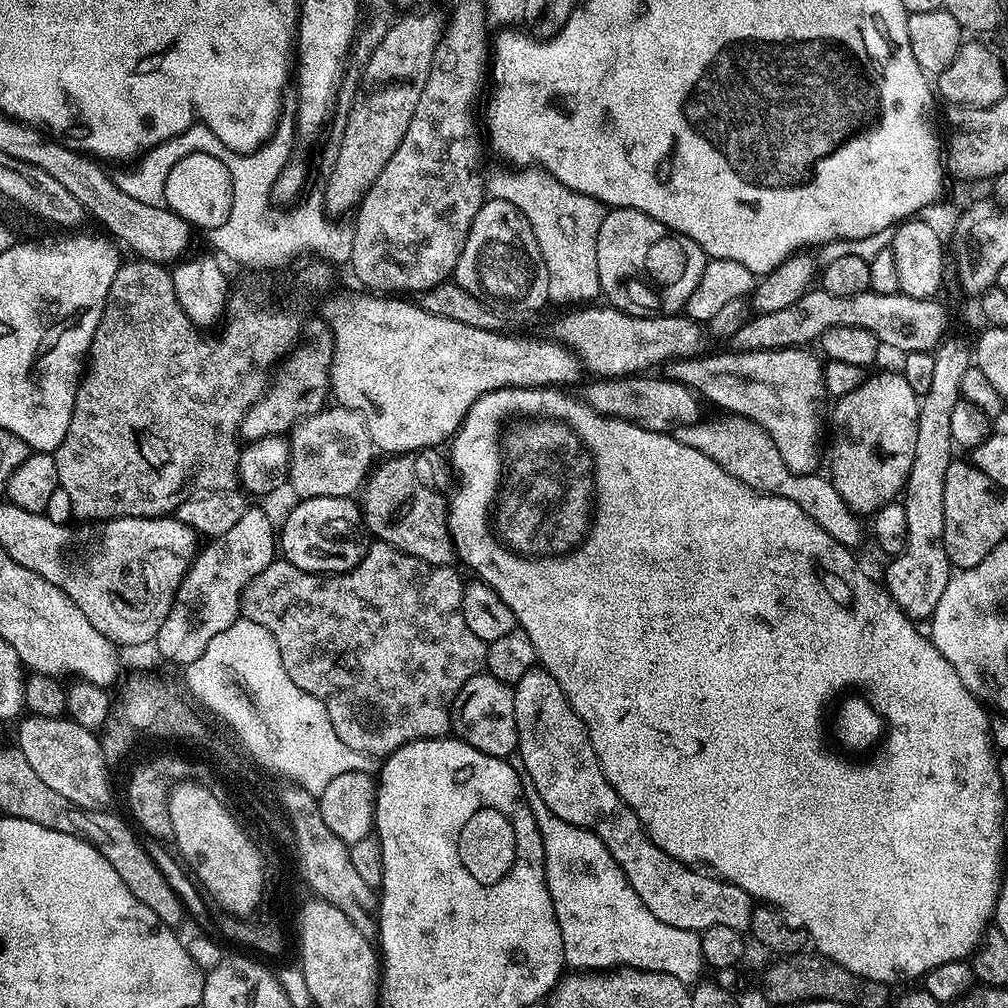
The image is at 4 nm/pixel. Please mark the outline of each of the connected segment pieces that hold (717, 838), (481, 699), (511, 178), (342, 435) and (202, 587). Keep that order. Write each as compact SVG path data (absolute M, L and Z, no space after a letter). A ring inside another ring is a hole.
M549 386L549 387L547 387L547 388L499 388L499 389L498 389L498 390L494 390L494 391L493 391L493 392L487 392L487 393L486 393L486 394L482 394L482 398L478 398L478 402L474 402L474 406L470 406L470 410L469 410L469 411L468 411L468 413L467 413L467 414L466 414L466 415L464 415L464 420L463 420L463 421L462 421L462 422L461 422L461 424L460 424L460 428L459 428L459 429L458 429L458 430L457 430L457 432L456 432L456 435L455 435L455 436L453 436L453 437L452 437L452 439L451 439L451 441L450 441L450 447L452 447L452 456L451 456L451 452L450 452L450 464L451 464L451 467L452 467L452 468L453 468L453 469L455 469L455 471L456 471L456 468L457 468L457 470L458 470L458 471L460 471L460 485L458 485L458 486L457 486L457 488L456 488L456 493L454 493L454 494L453 494L453 496L450 496L450 503L449 503L449 504L448 504L448 529L449 529L449 530L450 530L450 532L451 532L451 534L452 534L452 540L453 540L453 544L454 544L454 545L455 545L455 547L456 547L456 554L457 554L457 557L459 557L459 559L460 559L460 560L461 560L461 561L462 561L462 560L463 560L463 559L464 559L464 560L465 560L465 562L466 562L466 563L468 563L468 568L469 568L469 570L470 570L470 571L472 571L472 572L477 572L477 574L478 574L478 575L480 575L480 576L477 576L477 577L479 577L479 579L480 579L480 580L481 580L481 581L483 581L483 583L485 583L485 584L488 584L488 585L490 585L490 586L491 586L491 587L492 587L492 588L493 588L493 589L494 589L494 591L496 591L496 593L497 593L497 594L498 594L498 598L502 598L502 602L506 602L506 606L510 606L510 610L514 610L514 614L515 614L515 615L516 615L516 623L517 623L517 625L518 625L518 628L519 628L519 629L520 629L520 630L522 630L522 631L524 631L524 632L525 632L525 633L526 633L526 635L528 635L528 636L529 636L529 638L530 638L530 641L532 641L532 642L533 642L533 646L534 646L534 650L535 650L535 651L536 651L536 659L537 659L537 661L538 661L538 664L539 664L539 667L541 667L541 668L543 668L543 669L544 669L544 671L546 671L546 672L548 672L548 673L550 673L550 675L551 675L551 676L552 676L552 677L553 677L553 678L554 678L554 682L558 682L558 686L562 686L562 694L566 694L566 698L567 698L567 699L568 699L568 701L569 701L569 702L570 702L570 706L571 706L571 707L572 707L572 708L573 708L573 710L575 710L575 712L576 712L576 713L577 713L577 714L578 714L578 718L582 718L582 722L583 722L583 723L584 723L584 725L585 725L585 726L586 726L586 730L587 730L587 731L588 731L588 737L589 737L589 738L590 738L590 742L591 742L591 743L592 743L592 745L593 745L593 746L594 746L594 754L595 754L595 755L596 755L596 757L597 757L597 758L598 758L598 762L599 762L599 763L600 763L600 765L601 765L601 766L602 766L602 774L606 774L606 778L607 778L607 779L608 779L608 781L609 781L609 782L610 782L610 786L614 786L614 790L615 790L615 791L616 791L616 792L617 792L617 793L618 793L618 794L619 794L619 796L620 796L620 797L621 797L621 798L622 798L622 802L626 802L626 806L630 806L630 810L631 810L631 811L632 811L632 813L634 813L634 815L636 815L636 817L637 817L637 818L638 818L638 822L639 822L639 823L640 823L640 824L641 824L641 826L643 826L643 828L644 828L644 832L645 832L645 834L647 834L647 835L648 835L648 836L649 836L649 837L650 837L650 838L651 838L651 839L652 839L652 841L653 841L653 842L654 842L654 843L655 843L655 844L657 844L657 846L659 846L659 848L660 848L660 849L662 849L662 851L663 851L663 852L665 852L665 853L666 853L666 854L670 854L670 855L671 855L671 856L673 856L673 857L674 857L674 858L675 858L675 859L676 859L676 860L681 860L681 862L683 862L683 864L686 864L686 865L689 865L689 866L703 866L703 867L704 867L704 868L705 868L705 869L708 869L708 870L711 870L711 871L712 871L712 872L713 872L713 873L715 873L715 875L717 875L717 876L719 876L719 877L720 877L720 879L722 879L722 880L728 880L728 881L730 881L730 883L732 883L732 884L733 884L733 885L734 885L734 886L738 886L738 887L739 887L739 888L741 888L741 889L742 889L742 890L746 890L746 894L747 894L747 895L748 895L748 896L751 896L751 897L752 897L752 899L753 899L753 901L756 901L756 902L763 902L763 903L764 903L764 904L765 904L765 905L768 905L768 906L771 906L771 907L773 907L773 908L775 908L775 909L777 909L777 910L779 910L779 911L781 911L781 912L783 912L783 913L785 913L785 914L787 914L787 915L788 915L788 916L789 916L789 917L791 917L791 919L792 919L792 920L793 920L793 921L795 921L795 923L796 923L796 924L797 924L797 925L799 925L799 927L801 927L801 928L803 928L803 929L804 929L804 931L805 931L805 932L807 932L807 933L808 933L808 935L809 935L809 937L810 937L810 940L811 940L811 943L812 943L812 944L813 944L813 945L814 945L814 944L815 944L815 943L816 943L816 948L815 948L815 951L816 951L816 952L817 952L817 953L819 953L819 955L821 955L821 956L825 956L825 957L826 957L826 958L830 958L830 959L831 959L831 960L833 960L833 961L834 961L834 962L838 962L838 966L842 966L842 967L843 967L843 968L845 968L845 969L846 969L846 970L850 970L850 974L858 974L858 975L859 975L859 976L861 976L861 977L862 977L862 978L870 978L870 979L871 979L871 980L873 980L873 981L874 981L874 982L878 982L878 983L879 983L879 984L887 984L887 985L889 985L889 986L895 986L895 984L896 984L896 983L898 983L898 982L899 982L899 980L916 980L916 981L919 981L919 980L920 980L920 979L921 979L921 978L922 978L922 977L924 977L924 976L925 976L925 975L926 975L926 974L927 974L927 972L929 972L929 971L930 971L930 970L934 970L934 966L942 966L942 965L943 965L943 964L945 964L945 963L946 963L946 962L954 962L954 961L955 961L955 960L968 960L968 959L969 959L969 957L971 957L971 956L972 956L972 955L973 955L973 953L975 953L975 951L976 951L976 949L977 949L977 948L979 948L979 946L980 946L980 941L981 941L981 940L983 940L983 939L984 939L984 934L985 934L985 932L987 932L987 931L988 931L988 929L989 929L989 927L990 927L990 925L991 925L991 924L992 924L992 923L993 923L993 920L994 920L994 917L995 917L995 915L996 915L996 899L997 899L997 898L998 898L998 894L999 894L999 893L1000 893L1000 881L1001 881L1001 879L1002 879L1002 873L1000 873L1000 867L1002 867L1002 866L1003 866L1003 864L1004 864L1004 792L1006 792L1006 785L1004 785L1004 783L1003 783L1003 782L1002 782L1002 778L1001 778L1001 777L1000 777L1000 766L999 766L999 763L998 763L998 756L997 756L997 753L996 753L996 752L995 752L995 751L994 751L994 745L993 745L993 743L992 743L992 729L991 729L991 727L990 727L990 716L987 716L987 714L986 714L986 713L984 713L984 708L983 708L983 706L984 706L984 707L985 707L985 705L984 705L984 704L983 704L983 703L981 703L981 701L980 701L980 700L979 700L979 699L978 699L978 697L976 697L976 695L975 695L975 694L974 694L974 693L972 693L972 691L970 691L970 690L969 690L969 689L968 689L968 687L967 687L967 686L966 686L966 685L964 685L964 683L963 683L963 682L962 682L962 678L958 678L958 670L954 670L954 666L950 666L950 662L949 662L949 661L948 661L948 659L946 659L946 657L945 657L945 656L943 656L943 654L941 654L941 652L939 652L939 651L938 651L938 650L937 650L937 649L936 649L936 648L935 648L935 646L933 646L933 644L932 644L932 642L931 642L931 639L929 639L929 637L928 637L928 636L927 636L927 635L925 635L925 633L924 633L924 636L923 636L923 634L922 634L922 633L920 633L920 632L919 632L919 630L918 630L918 629L916 629L916 628L915 628L915 626L917 626L917 625L916 625L916 624L915 624L915 623L914 623L914 620L913 620L913 619L912 619L912 618L911 618L911 617L909 617L909 616L908 616L908 615L907 615L907 613L905 613L905 612L904 612L904 611L903 611L903 609L901 609L901 608L900 608L900 607L899 607L899 605L897 605L897 604L896 604L896 603L895 603L895 601L893 601L893 600L892 600L892 596L891 596L891 594L890 594L890 593L889 593L889 592L888 592L888 590L887 590L887 588L886 588L886 587L884 587L884 586L881 586L881 585L880 585L880 584L879 584L879 586L878 586L878 585L876 585L876 584L875 584L875 582L874 582L874 581L872 581L872 580L871 580L871 578L870 578L870 577L868 577L868 576L867 576L867 574L866 574L866 573L864 573L864 572L863 572L863 570L862 570L862 569L860 569L860 568L859 568L859 566L858 566L858 565L856 565L856 560L855 560L855 558L854 558L854 557L852 557L852 553L854 553L854 552L853 552L853 549L852 549L852 548L851 548L851 547L848 547L848 546L846 546L846 545L844 545L844 544L840 544L840 543L839 543L839 542L838 542L838 541L836 541L836 540L835 540L835 538L834 538L834 537L832 537L832 536L831 536L831 535L830 535L830 534L828 534L828 533L827 533L827 531L826 531L826 530L822 530L822 526L818 526L818 522L814 522L814 520L813 520L813 518L810 518L810 515L809 515L809 514L806 514L806 513L804 513L804 512L803 512L803 510L802 510L802 508L801 508L801 507L800 507L800 506L798 506L798 505L795 505L795 504L794 504L794 502L792 502L792 501L790 501L790 500L788 500L788 499L786 499L786 497L778 497L778 496L774 496L774 495L765 495L765 494L761 494L761 493L759 493L759 492L756 492L756 491L755 491L755 490L754 490L754 489L752 489L752 488L751 488L751 487L750 487L750 486L746 486L746 485L745 485L745 484L743 484L743 483L742 483L742 482L738 482L738 478L734 478L734 477L733 477L733 476L731 476L731 475L730 475L730 474L726 474L726 470L722 470L722 466L718 466L718 462L714 462L714 458L706 458L706 454L702 454L702 450L694 450L694 446L686 446L686 445L685 445L685 444L683 444L683 442L681 442L681 441L680 441L680 440L677 440L677 439L676 439L676 437L675 437L675 435L672 435L672 434L669 434L669 433L667 433L667 432L651 432L651 431L650 431L650 430L646 430L646 429L645 429L645 428L643 428L643 427L642 427L642 426L638 426L638 425L637 425L637 424L631 424L631 422L629 422L629 420L619 420L619 419L618 419L618 418L614 418L614 417L613 417L613 416L604 416L604 415L603 415L603 414L602 414L602 413L600 413L600 412L596 412L596 411L594 411L594 409L592 409L592 406L591 406L591 404L589 404L589 403L587 403L587 402L581 402L581 404L579 404L579 402L578 402L578 401L576 401L576 400L574 400L574 399L573 399L573 398L572 398L572 397L570 397L570 396L566 396L566 395L564 395L564 394L560 394L560 393L559 393L559 392L561 392L561 391L560 391L560 390L559 390L559 389L556 389L556 388L553 388L553 387L550 387L550 386ZM849 690L855 690L855 691L856 691L856 692L857 692L857 693L859 693L859 695L860 695L860 696L862 696L862 697L864 697L864 699L866 699L866 700L867 700L867 701L868 701L868 703L869 703L869 704L871 704L871 706L872 706L872 708L873 708L873 709L874 709L874 710L875 710L875 711L876 711L876 712L877 712L877 714L878 714L878 715L879 715L879 716L880 716L880 717L881 717L881 719L882 719L882 720L883 720L883 727L884 727L884 728L885 728L885 729L886 729L886 731L885 731L885 732L884 732L884 733L883 733L883 736L882 736L882 739L881 739L881 740L880 740L880 741L879 741L879 744L878 744L878 747L877 747L877 748L876 748L876 749L875 749L875 751L873 751L873 752L872 752L872 753L871 753L871 755L869 755L869 756L868 756L868 757L870 757L870 756L872 756L872 755L873 755L873 756L872 756L872 757L870 757L870 758L869 758L869 760L864 760L864 761L862 761L862 762L861 762L861 764L859 764L859 762L858 762L858 761L856 761L856 760L843 760L843 758L842 758L842 757L840 757L840 756L839 756L839 754L838 754L838 753L836 753L836 752L831 752L831 750L830 750L830 749L828 749L828 744L827 744L827 742L826 742L826 741L824 741L824 711L826 711L826 710L827 710L827 708L828 708L828 703L830 703L830 702L831 702L831 700L832 700L832 699L834 699L834 698L835 698L835 696L836 696L836 695L838 695L838 694L839 694L839 692L842 692L842 693L841 693L841 694L844 694L844 693L847 693L847 692L848 692L848 691L849 691Z
M489 674L470 678L452 703L452 732L455 739L466 741L474 750L482 750L482 754L511 757L511 752L513 755L517 751L518 742L513 689Z
M540 166L524 168L521 172L491 172L486 176L486 192L493 200L510 202L530 222L534 230L534 238L538 238L538 250L542 250L542 258L548 271L548 299L554 305L584 306L595 296L601 295L598 278L598 230L604 221L605 205L588 196L585 192L571 189L557 177Z
M325 406L313 416L299 420L290 430L290 447L288 483L300 500L351 497L352 492L357 491L369 475L374 453L365 422L358 413L339 406Z
M250 506L226 534L205 544L208 545L197 551L196 559L182 578L170 614L166 614L166 622L162 622L154 641L161 658L179 666L198 662L214 637L237 620L244 587L278 556L277 533L260 506Z

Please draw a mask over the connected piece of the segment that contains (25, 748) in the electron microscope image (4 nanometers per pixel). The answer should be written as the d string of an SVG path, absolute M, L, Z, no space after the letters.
M28 714L24 717L20 724L18 747L22 754L26 754L26 762L30 762L34 774L38 774L46 786L58 790L62 798L70 798L70 802L78 806L93 810L107 809L112 800L112 788L108 785L110 767L103 758L97 733L59 716Z

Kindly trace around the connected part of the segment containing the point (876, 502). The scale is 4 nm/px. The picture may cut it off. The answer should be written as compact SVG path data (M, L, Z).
M899 371L880 372L877 376L869 375L862 382L862 386L858 386L858 390L850 390L850 394L839 397L833 404L830 408L832 445L828 448L827 475L834 490L841 495L842 501L852 513L877 512L882 506L893 503L903 493L904 483L914 461L914 446L917 445L920 397L914 390L910 390L910 382L906 382L906 378Z

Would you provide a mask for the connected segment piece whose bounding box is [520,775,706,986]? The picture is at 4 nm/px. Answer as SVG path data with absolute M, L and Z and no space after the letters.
M521 775L520 781L542 838L544 873L550 898L554 902L554 914L558 918L558 930L562 930L565 965L572 970L640 968L643 972L670 974L676 976L678 982L695 985L701 979L700 971L705 971L706 968L702 958L700 933L678 930L678 926L666 926L666 922L654 918L654 914L646 910L642 898L634 894L634 886L630 886L626 874L622 874L618 862L614 862L610 850L606 850L596 833L590 828L579 828L570 822L562 822L562 818L554 815L550 806L542 802L538 789L528 776Z

